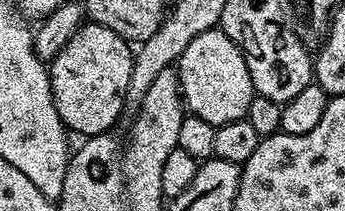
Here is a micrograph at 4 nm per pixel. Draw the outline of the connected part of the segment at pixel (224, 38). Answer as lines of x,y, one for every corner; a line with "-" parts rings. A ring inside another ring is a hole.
221,28
200,32
200,36
196,36
196,40
192,40
192,44
188,44
188,48
184,48
184,52
178,57
176,69
178,87
182,90
182,100
189,113
200,116
200,120
208,120
208,124
216,128
246,117
248,108
256,97
252,76
248,76
248,64
241,48

